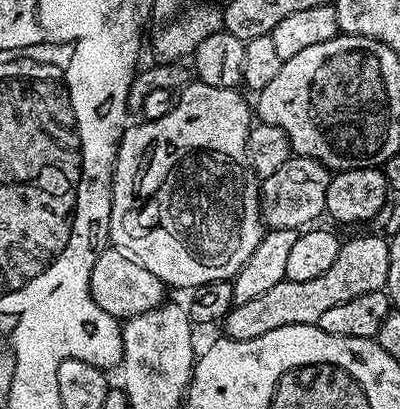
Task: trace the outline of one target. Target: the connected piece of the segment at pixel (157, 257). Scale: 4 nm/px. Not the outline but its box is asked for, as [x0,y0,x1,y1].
[108,82,266,290]

